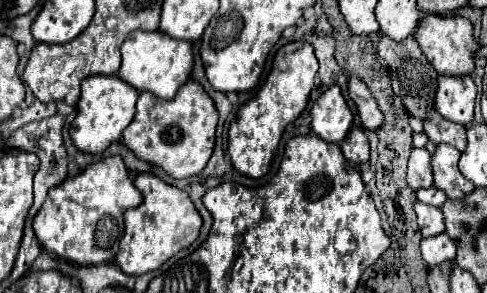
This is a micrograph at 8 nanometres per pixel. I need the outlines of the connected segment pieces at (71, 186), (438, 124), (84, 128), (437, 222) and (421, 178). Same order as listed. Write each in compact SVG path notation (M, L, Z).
M110 156L90 164L78 176L66 178L62 186L50 190L42 208L32 220L34 234L48 252L74 264L96 266L114 262L120 238L124 234L122 214L128 208L140 206L140 202L142 194L132 184L122 158Z
M428 108L426 110L424 132L436 144L438 142L450 142L458 150L466 148L466 128L462 124L458 124L458 122L450 122L450 120L442 118L436 108Z
M90 76L82 82L82 94L76 104L76 118L70 124L70 138L84 154L100 154L112 142L118 142L122 130L132 122L136 112L138 90L122 82L118 76Z
M416 200L414 210L416 210L416 216L418 216L418 226L420 226L422 236L428 238L428 236L444 232L444 218L442 218L440 208L434 208L430 204Z
M410 148L408 158L408 186L412 190L420 190L432 184L432 170L430 170L430 152L426 148Z

